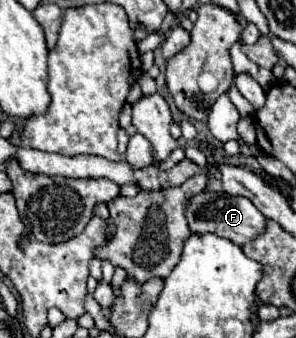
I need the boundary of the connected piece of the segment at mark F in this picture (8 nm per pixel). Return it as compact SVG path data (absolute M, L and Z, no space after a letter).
M200 192L194 196L186 208L186 218L190 224L190 232L206 234L214 232L222 238L232 240L238 246L244 246L264 234L266 230L266 216L244 196L230 196L224 192Z

